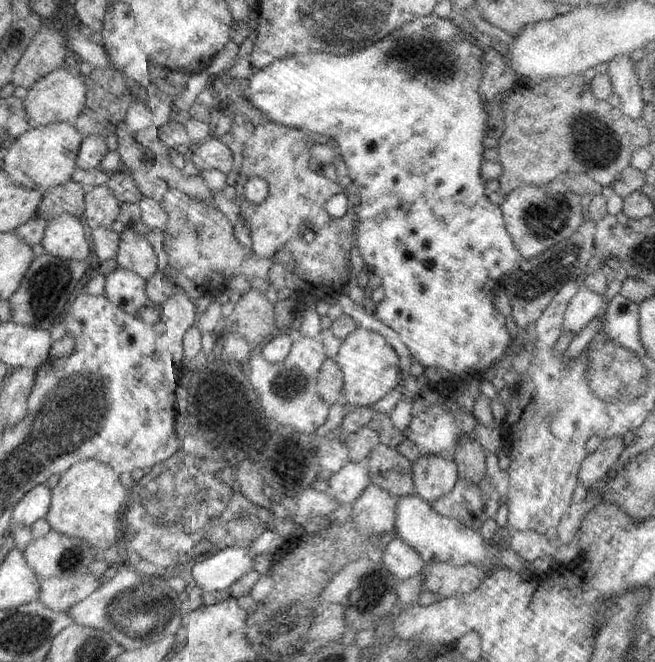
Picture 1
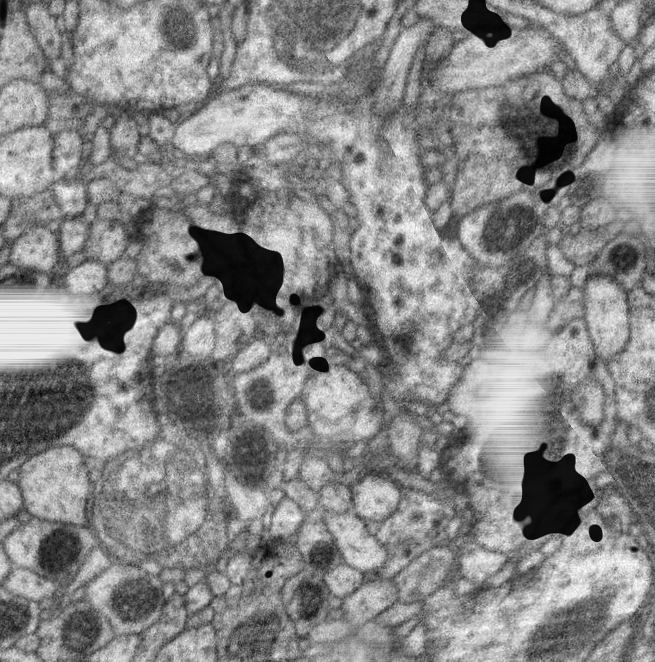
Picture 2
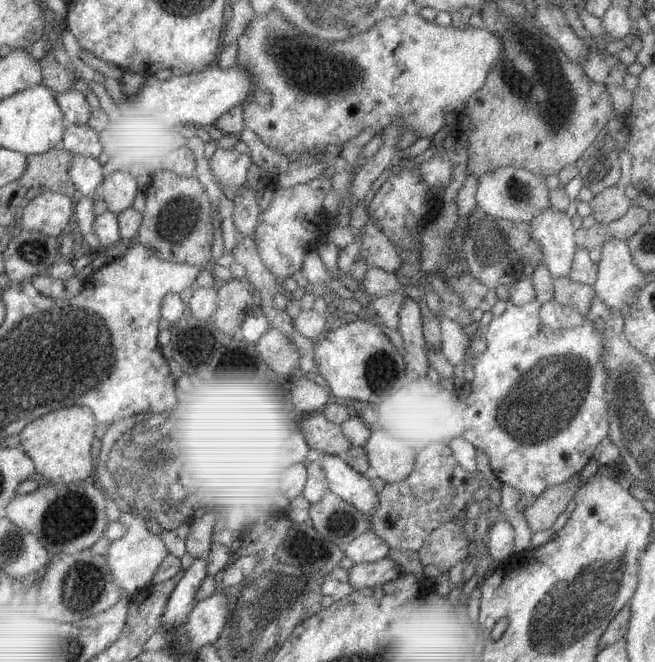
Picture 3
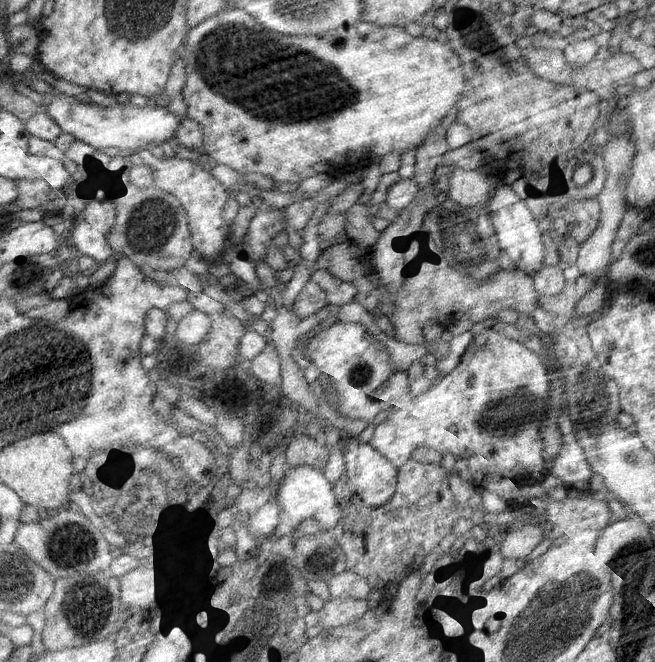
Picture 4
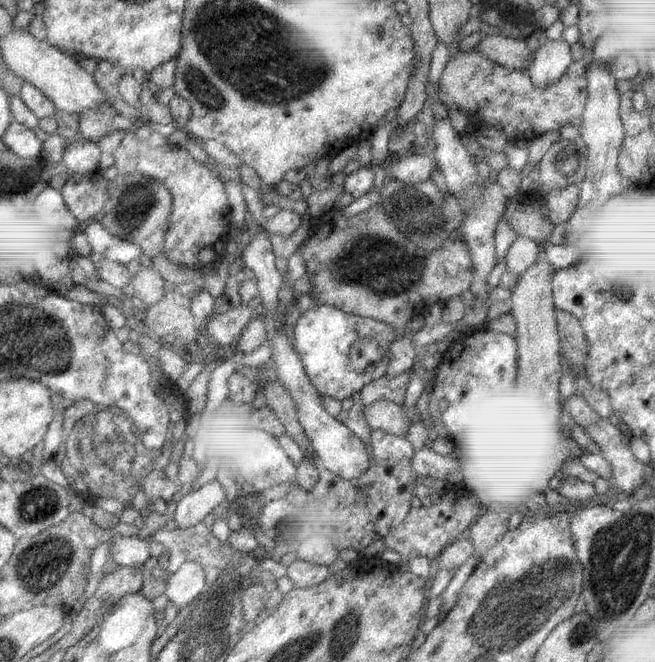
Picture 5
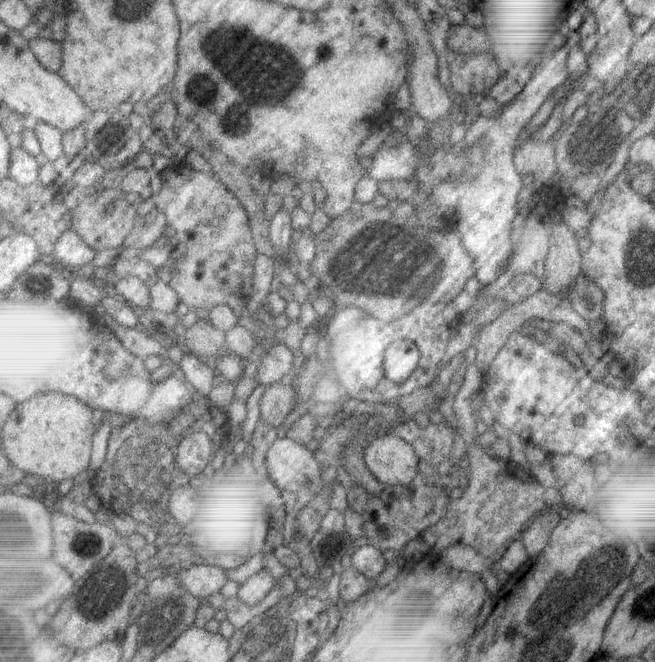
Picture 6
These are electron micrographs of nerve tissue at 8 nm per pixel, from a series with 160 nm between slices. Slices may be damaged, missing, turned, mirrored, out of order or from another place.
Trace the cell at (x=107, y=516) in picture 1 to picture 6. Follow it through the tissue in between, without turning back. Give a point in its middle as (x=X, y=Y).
(x=53, y=435)

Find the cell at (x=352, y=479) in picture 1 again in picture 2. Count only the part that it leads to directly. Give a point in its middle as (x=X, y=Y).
(x=287, y=520)

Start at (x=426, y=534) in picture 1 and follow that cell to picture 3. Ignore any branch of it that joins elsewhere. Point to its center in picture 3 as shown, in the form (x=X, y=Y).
(x=355, y=488)

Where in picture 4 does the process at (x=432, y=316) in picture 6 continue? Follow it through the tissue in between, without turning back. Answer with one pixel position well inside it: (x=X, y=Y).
(x=353, y=365)

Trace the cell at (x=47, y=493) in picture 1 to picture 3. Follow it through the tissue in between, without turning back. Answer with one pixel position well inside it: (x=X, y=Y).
(x=0, y=481)

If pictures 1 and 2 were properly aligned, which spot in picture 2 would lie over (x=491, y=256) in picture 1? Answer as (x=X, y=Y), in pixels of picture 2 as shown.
(x=467, y=304)

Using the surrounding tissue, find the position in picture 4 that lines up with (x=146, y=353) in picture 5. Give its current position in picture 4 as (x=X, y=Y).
(x=183, y=390)

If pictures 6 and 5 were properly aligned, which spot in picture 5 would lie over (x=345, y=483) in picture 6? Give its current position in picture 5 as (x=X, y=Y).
(x=303, y=474)

